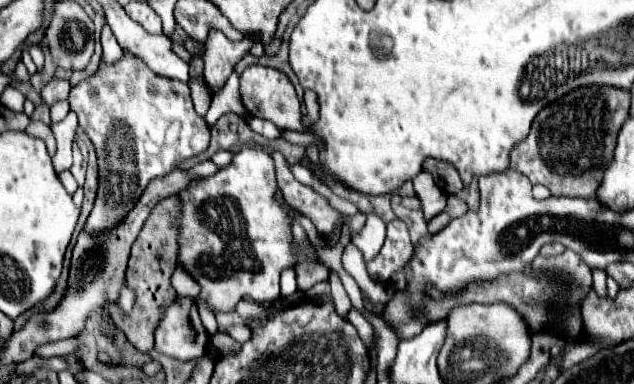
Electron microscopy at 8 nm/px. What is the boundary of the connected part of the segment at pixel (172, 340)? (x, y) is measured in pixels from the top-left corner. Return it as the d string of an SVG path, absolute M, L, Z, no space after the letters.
M176 296L176 300L164 308L160 324L154 332L154 350L180 362L188 362L206 354L208 332L196 324L198 308L194 298Z

